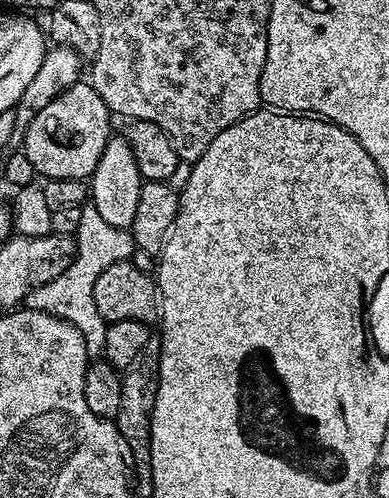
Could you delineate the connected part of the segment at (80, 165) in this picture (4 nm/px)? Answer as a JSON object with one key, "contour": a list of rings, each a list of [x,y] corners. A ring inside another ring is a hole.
{"contour":[[[77,83],[62,91],[34,116],[29,129],[24,132],[22,152],[30,159],[30,163],[41,178],[83,181],[91,178],[92,173],[98,167],[108,139],[113,136],[111,120],[113,121],[113,118],[108,112],[106,103],[102,103],[102,95],[98,95],[98,91],[94,91],[91,83]]]}

